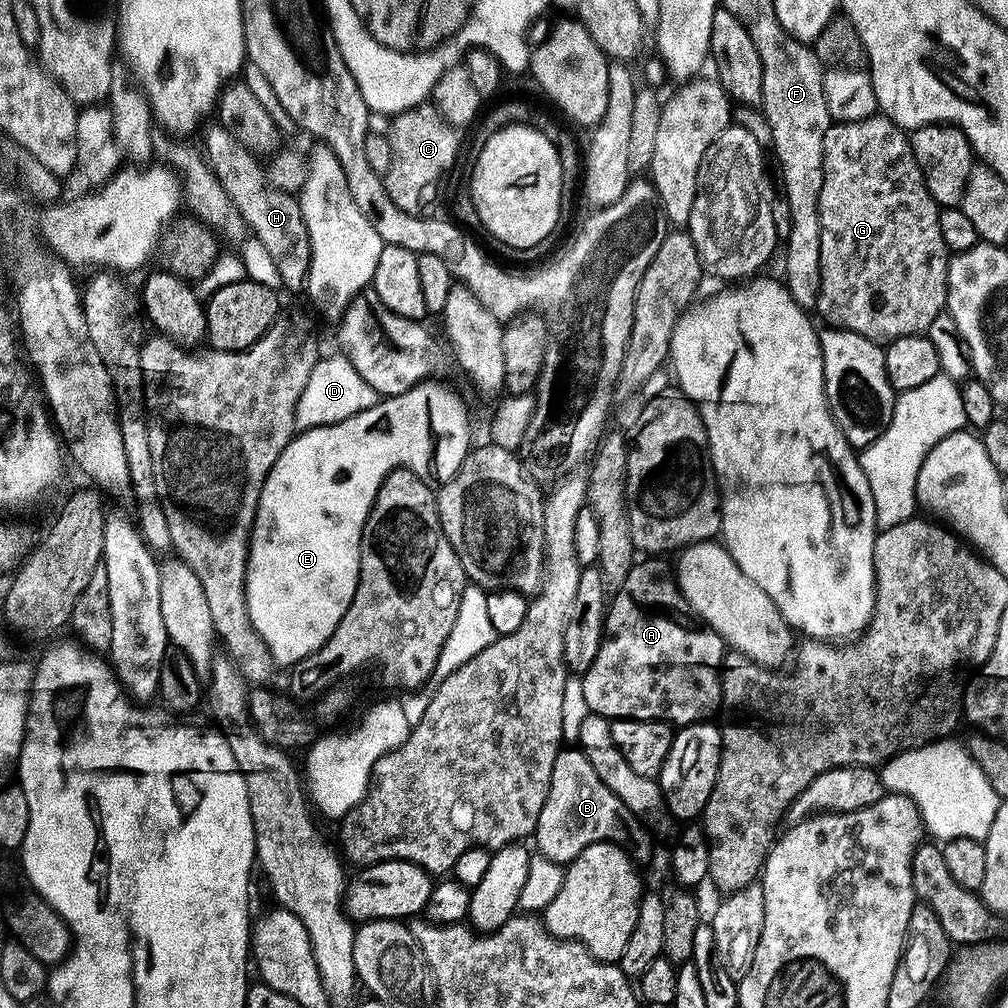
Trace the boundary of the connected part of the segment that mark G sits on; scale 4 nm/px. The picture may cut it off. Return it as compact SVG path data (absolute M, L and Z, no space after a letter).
M877 114L866 118L862 122L850 122L849 124L833 123L832 129L826 134L826 150L824 151L824 185L822 186L822 198L820 199L820 217L822 218L822 282L820 303L818 307L818 315L825 320L827 327L832 330L842 332L853 332L862 338L866 338L870 342L887 346L892 344L898 338L910 338L911 336L922 336L928 333L930 326L934 326L934 318L945 315L948 306L948 265L950 263L950 253L946 246L946 238L942 238L942 222L940 221L940 213L942 209L939 204L934 202L934 198L930 194L930 190L924 181L924 172L920 169L918 158L912 149L912 142L909 133L905 129L900 128L892 120L883 114Z

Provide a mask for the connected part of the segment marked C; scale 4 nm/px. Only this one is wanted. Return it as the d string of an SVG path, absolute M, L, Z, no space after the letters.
M431 103L411 108L391 121L390 139L394 150L394 162L386 177L388 193L406 214L427 217L440 204L444 183L460 156L461 133L442 118L442 114Z

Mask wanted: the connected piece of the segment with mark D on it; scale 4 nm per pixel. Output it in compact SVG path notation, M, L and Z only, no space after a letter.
M336 354L333 360L321 359L319 366L310 374L310 382L306 382L306 390L298 402L296 411L296 427L300 430L309 428L329 428L332 424L341 424L375 404L379 404L381 396L376 393L352 363L343 355Z

